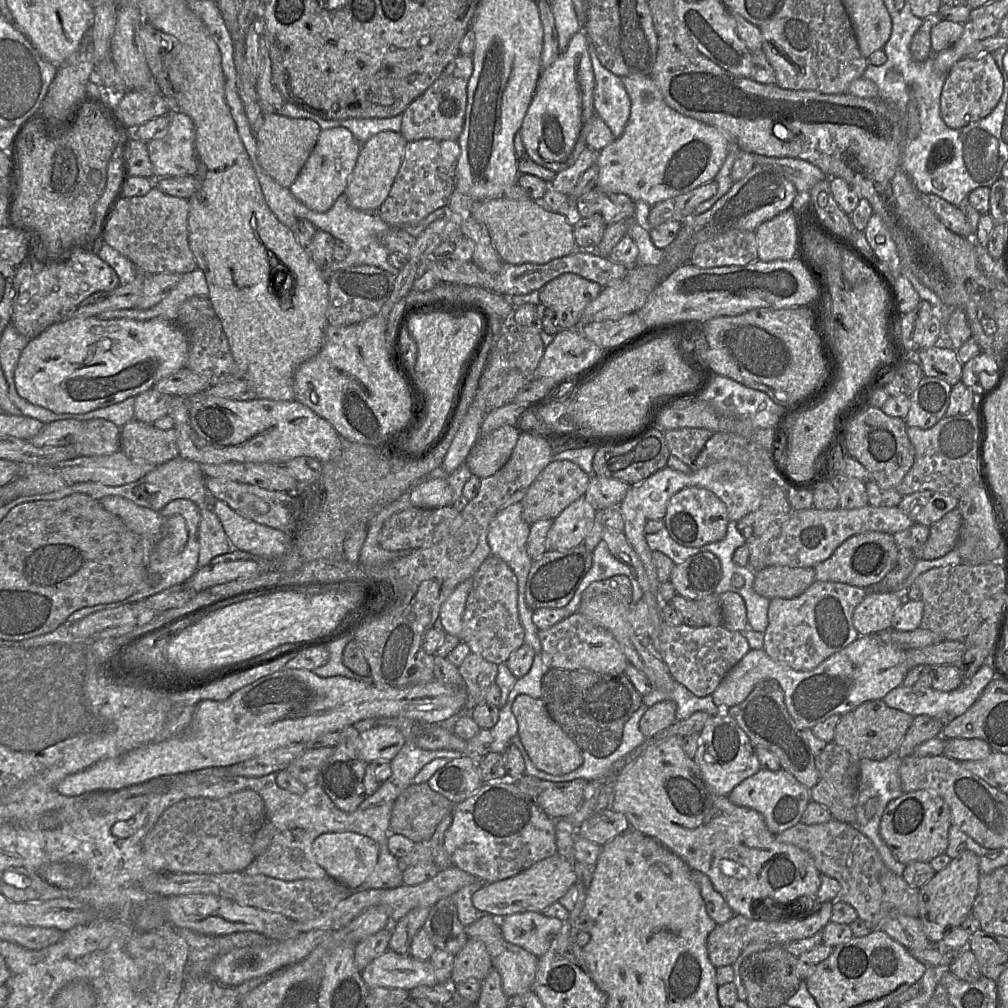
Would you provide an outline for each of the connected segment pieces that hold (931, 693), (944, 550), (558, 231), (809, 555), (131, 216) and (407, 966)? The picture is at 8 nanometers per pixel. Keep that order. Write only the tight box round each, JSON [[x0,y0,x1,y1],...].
[[882,663,994,724],[917,508,962,560],[470,197,578,264],[766,505,914,568],[104,187,198,274],[361,950,437,991]]

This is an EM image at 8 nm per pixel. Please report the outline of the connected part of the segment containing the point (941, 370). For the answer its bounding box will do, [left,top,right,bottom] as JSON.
[918,347,963,386]

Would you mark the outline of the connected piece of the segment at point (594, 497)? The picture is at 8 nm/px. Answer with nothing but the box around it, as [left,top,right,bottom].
[583,475,631,511]

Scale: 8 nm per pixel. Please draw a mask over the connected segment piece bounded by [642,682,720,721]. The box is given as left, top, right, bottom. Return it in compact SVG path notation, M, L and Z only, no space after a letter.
M678 682L670 692L654 689L642 698L642 703L649 708L656 703L665 701L672 701L676 704L676 721L685 720L700 711L711 716L720 713L720 707L713 702L712 695L697 697Z

